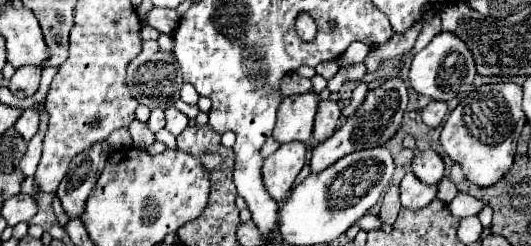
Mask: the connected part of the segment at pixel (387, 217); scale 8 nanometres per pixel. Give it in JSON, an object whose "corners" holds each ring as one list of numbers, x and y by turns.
{"corners":[[392,186,386,190,384,198,382,198,382,206,380,206,380,218,386,224,394,224,396,214,400,210,400,198,398,198,398,186]]}

